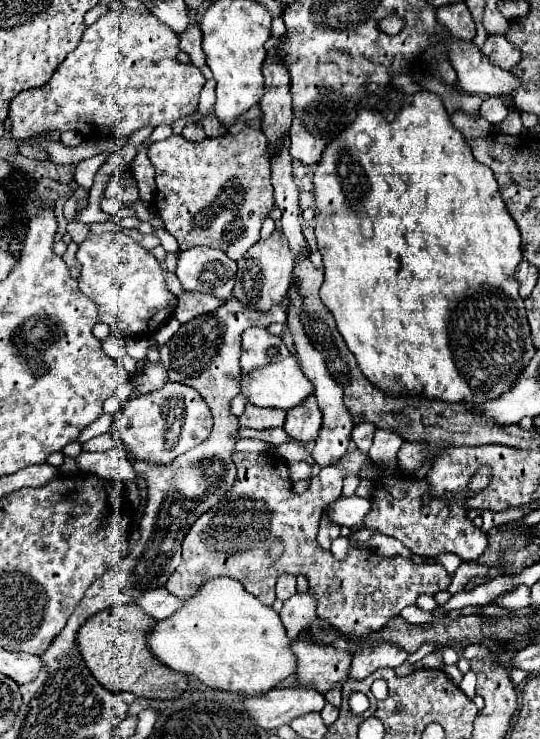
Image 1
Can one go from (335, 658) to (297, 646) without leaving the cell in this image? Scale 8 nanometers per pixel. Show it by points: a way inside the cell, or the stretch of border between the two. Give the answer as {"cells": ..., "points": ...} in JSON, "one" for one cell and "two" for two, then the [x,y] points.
{"cells":"one","points":[[316,654]]}

